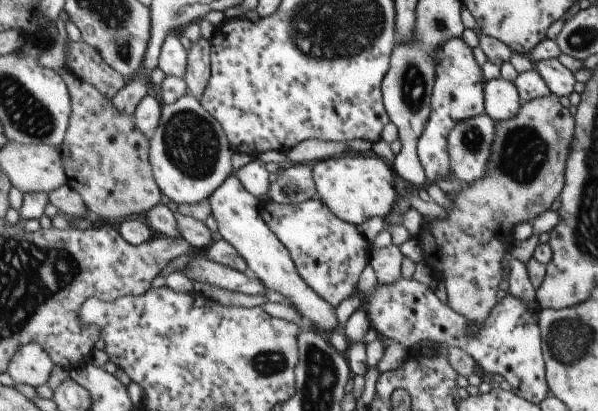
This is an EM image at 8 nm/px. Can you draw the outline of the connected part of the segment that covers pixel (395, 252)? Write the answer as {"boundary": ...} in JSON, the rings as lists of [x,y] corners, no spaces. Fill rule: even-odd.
{"boundary":[[[398,245],[375,248],[371,247],[371,259],[369,265],[374,267],[379,283],[396,283],[402,278],[402,261],[404,255]]]}

